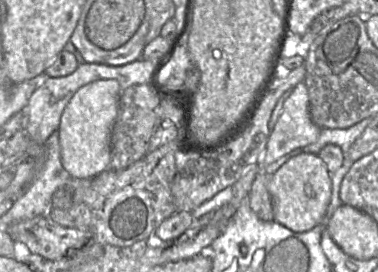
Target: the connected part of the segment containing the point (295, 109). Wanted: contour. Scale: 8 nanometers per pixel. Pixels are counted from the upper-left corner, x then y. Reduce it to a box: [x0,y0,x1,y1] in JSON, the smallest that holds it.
[258,81,320,172]

